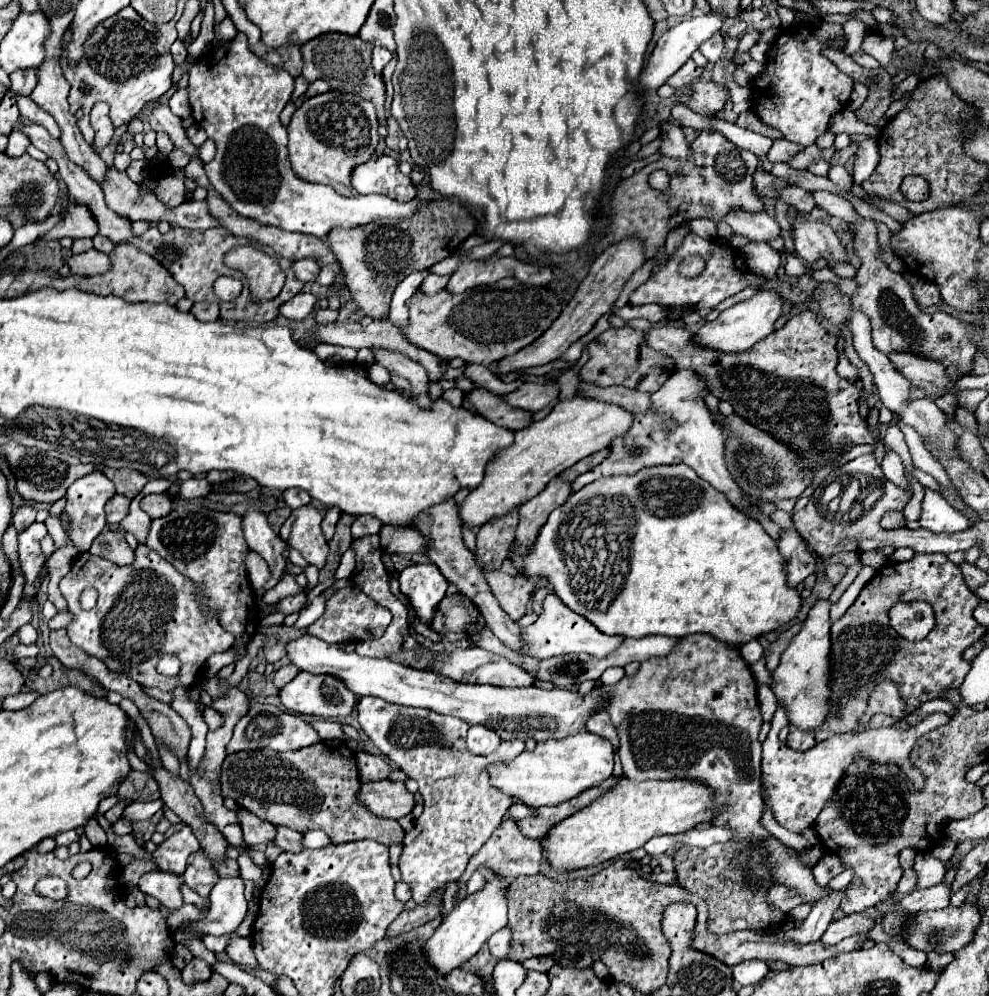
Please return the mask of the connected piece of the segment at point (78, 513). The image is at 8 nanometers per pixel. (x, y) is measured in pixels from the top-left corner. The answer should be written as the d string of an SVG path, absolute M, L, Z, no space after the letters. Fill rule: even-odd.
M93 471L67 489L69 535L81 551L89 551L93 539L105 529L105 503L115 495L115 485L103 473Z

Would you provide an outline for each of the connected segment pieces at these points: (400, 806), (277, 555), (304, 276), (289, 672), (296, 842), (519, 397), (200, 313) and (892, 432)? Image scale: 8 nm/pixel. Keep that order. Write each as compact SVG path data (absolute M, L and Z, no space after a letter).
M389 779L375 783L361 783L357 799L373 815L391 817L391 819L401 819L403 815L411 813L415 805L413 793L405 789L405 783L395 783Z
M249 505L241 519L243 519L241 521L243 535L245 535L249 549L259 553L271 567L273 575L269 583L265 585L265 590L269 590L277 585L285 572L286 559L283 551L287 549L287 543L269 527L267 515L259 507Z
M301 259L297 263L293 263L293 273L299 281L307 283L307 281L315 281L319 275L319 267L317 263L313 263L311 259Z
M287 665L287 667L281 667L279 671L275 671L275 677L273 677L273 685L277 687L277 689L281 689L281 687L285 687L295 675L299 673L299 669L297 667L293 667L293 665Z
M275 827L273 843L283 851L301 851L301 833L291 831L287 827Z
M553 379L551 383L523 383L519 389L511 391L505 395L505 401L513 407L537 413L545 407L549 407L551 403L555 403L559 397L559 385L557 379Z
M199 301L191 307L191 313L199 319L199 321L217 321L219 319L219 307L217 303L207 303L207 301Z
M897 426L889 427L883 439L900 457L906 472L913 477L913 461L909 453L909 449L905 443L904 435Z

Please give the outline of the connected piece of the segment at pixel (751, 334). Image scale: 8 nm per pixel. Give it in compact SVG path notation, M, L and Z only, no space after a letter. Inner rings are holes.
M761 289L751 299L741 301L741 303L725 309L715 321L705 323L697 331L695 341L703 347L711 347L711 349L719 349L719 351L729 351L729 353L731 351L745 351L751 345L755 345L759 339L763 339L775 331L775 323L783 315L785 303L787 303L787 299L783 295L779 295L777 291Z

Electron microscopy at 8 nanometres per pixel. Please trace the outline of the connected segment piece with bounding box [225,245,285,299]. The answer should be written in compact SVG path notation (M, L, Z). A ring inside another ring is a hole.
M237 247L225 255L225 265L239 269L245 273L251 289L251 297L255 299L273 299L279 295L285 273L277 265L277 261L255 247Z

